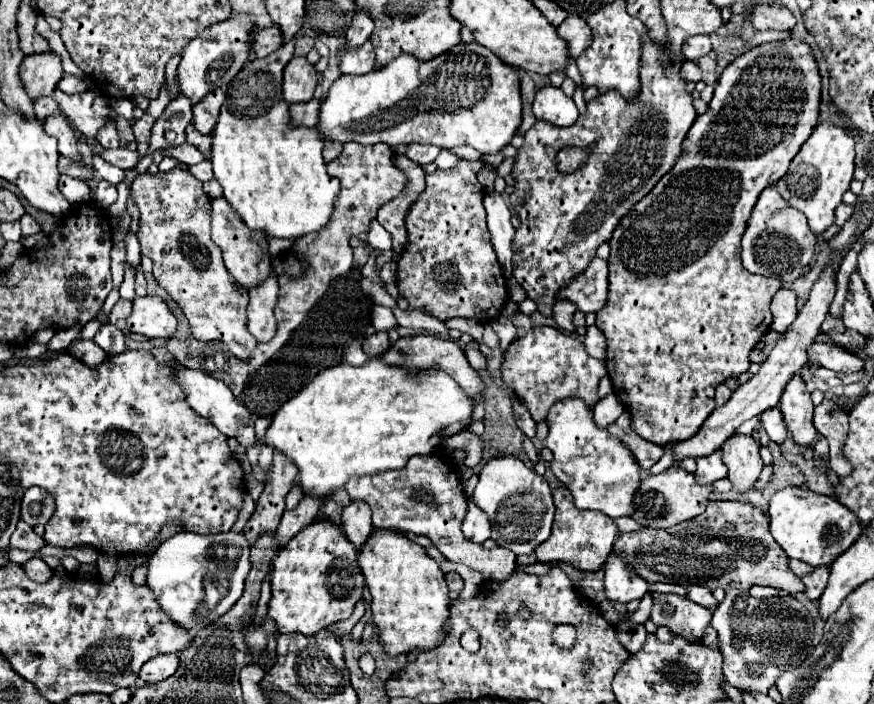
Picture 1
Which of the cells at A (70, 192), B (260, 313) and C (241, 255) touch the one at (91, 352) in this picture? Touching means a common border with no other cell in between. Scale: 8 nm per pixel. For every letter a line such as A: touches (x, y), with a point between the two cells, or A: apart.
A: apart
B: apart
C: apart

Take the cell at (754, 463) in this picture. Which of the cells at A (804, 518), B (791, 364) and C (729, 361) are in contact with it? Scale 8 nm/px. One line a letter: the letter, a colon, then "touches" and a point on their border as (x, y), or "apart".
A: apart
B: touches (727, 438)
C: apart

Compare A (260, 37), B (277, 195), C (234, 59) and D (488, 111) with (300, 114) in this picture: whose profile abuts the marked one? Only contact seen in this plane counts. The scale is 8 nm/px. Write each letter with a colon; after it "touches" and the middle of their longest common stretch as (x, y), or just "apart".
A: apart
B: touches (292, 124)
C: apart
D: touches (317, 114)

